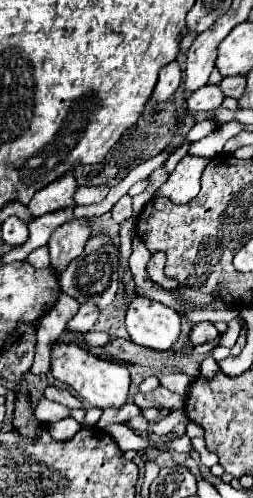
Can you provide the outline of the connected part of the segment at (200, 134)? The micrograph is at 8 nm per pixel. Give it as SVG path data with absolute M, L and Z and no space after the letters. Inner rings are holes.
M211 119L197 122L188 132L186 138L179 144L179 146L187 142L193 143L206 137L216 129L215 124L217 124L216 120Z

